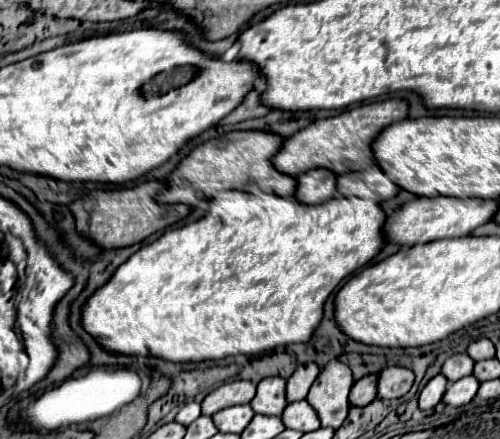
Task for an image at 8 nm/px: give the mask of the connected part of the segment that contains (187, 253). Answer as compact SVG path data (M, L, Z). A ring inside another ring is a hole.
M227 190L219 192L215 198L209 200L209 210L203 218L189 222L181 228L169 230L151 244L139 248L135 254L123 262L115 274L95 290L93 296L87 298L87 302L81 308L81 320L79 324L83 330L97 340L97 344L111 352L111 354L127 354L127 356L155 356L167 362L203 362L203 360L221 360L227 356L255 356L265 350L273 350L277 346L285 344L297 344L297 342L309 342L313 330L317 328L321 314L323 314L323 302L339 288L339 284L355 274L361 266L365 266L383 246L383 216L385 212L379 208L379 204L361 200L361 198L331 198L317 206L305 206L295 202L293 198L279 198L275 194L267 192L243 192L243 190Z

